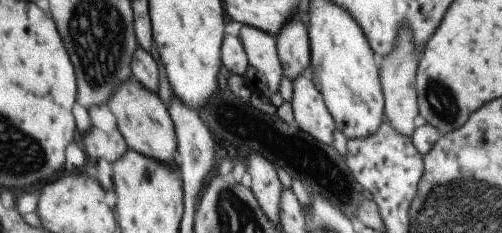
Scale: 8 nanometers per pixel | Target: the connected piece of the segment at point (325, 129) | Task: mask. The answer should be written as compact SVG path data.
M299 74L293 80L292 87L292 110L300 130L318 142L331 146L335 124L318 88L308 74Z

